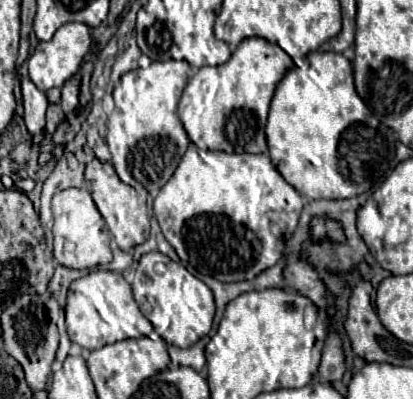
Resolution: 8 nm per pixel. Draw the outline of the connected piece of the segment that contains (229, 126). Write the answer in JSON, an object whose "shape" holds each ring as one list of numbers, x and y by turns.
{"shape":[[260,37,244,39,238,45,238,49,232,53,230,61,226,61,224,65,216,65,216,67,200,67,198,73,188,81,188,85,182,93,182,99,180,99,178,115,180,115,184,129,192,143,198,141,200,147,220,149,226,153,268,153,264,129,266,129,270,101,272,101,278,81,284,77,284,73,290,67,294,67,290,55,286,51,282,51,280,47,276,47,276,61,272,61,270,47,272,45]]}

